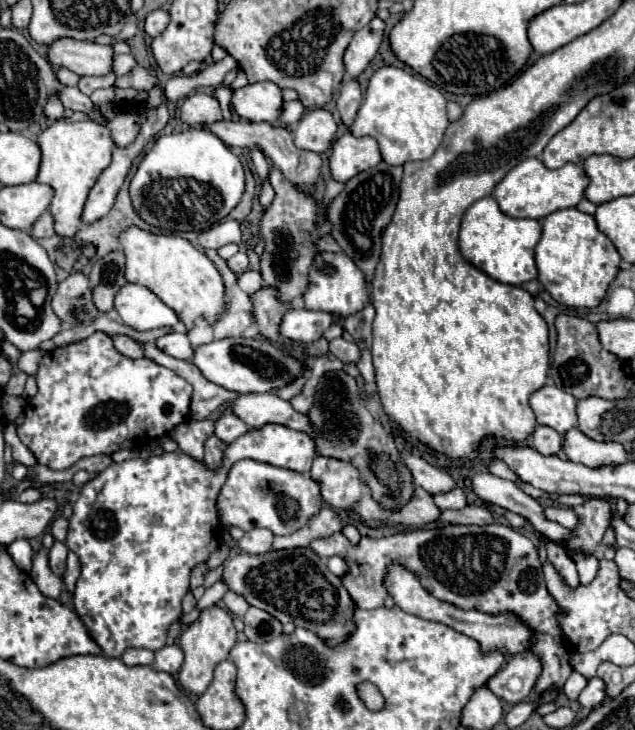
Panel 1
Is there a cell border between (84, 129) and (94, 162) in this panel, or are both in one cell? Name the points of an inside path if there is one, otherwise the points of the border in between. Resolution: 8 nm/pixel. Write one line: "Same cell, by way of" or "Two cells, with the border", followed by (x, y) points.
Same cell, by way of (100, 145)

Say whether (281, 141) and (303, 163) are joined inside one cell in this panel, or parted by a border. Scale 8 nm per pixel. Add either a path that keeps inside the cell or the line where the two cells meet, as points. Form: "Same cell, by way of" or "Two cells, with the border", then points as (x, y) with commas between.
Same cell, by way of (303, 156)

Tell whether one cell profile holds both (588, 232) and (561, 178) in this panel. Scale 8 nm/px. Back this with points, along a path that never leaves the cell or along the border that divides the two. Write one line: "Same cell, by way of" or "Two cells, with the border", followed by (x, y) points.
Two cells, with the border (539, 220), (545, 218), (545, 216), (548, 216), (549, 214), (552, 214), (553, 212), (557, 212), (557, 210), (564, 210), (565, 208), (576, 207)

